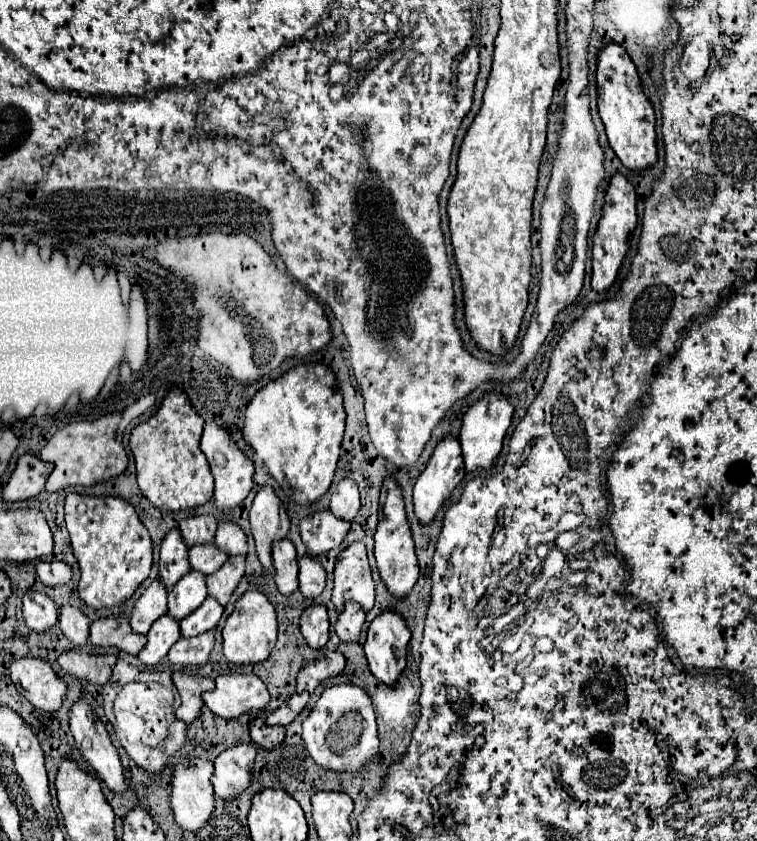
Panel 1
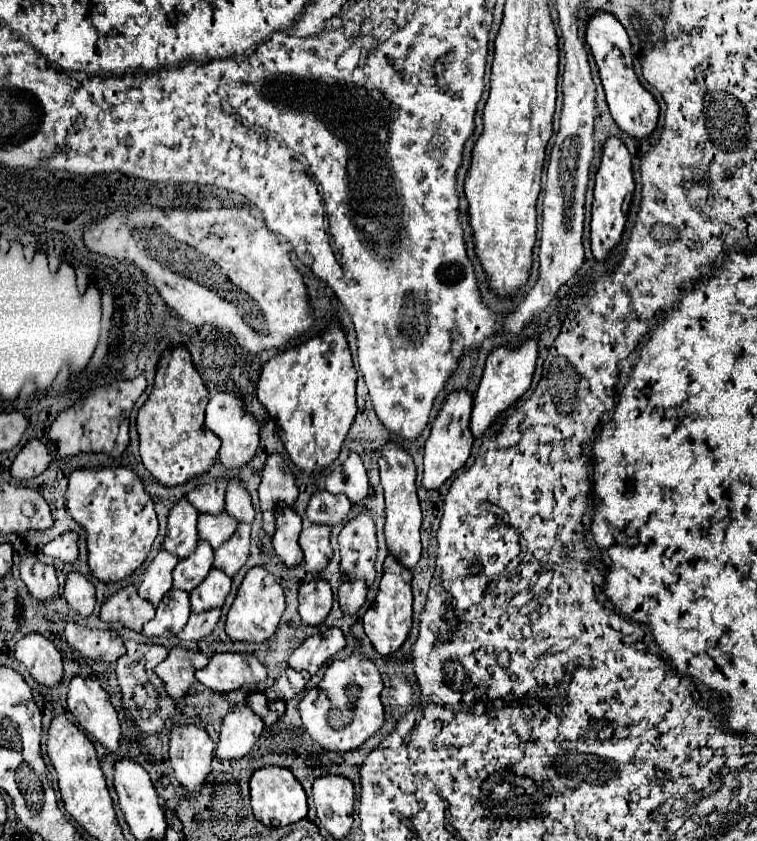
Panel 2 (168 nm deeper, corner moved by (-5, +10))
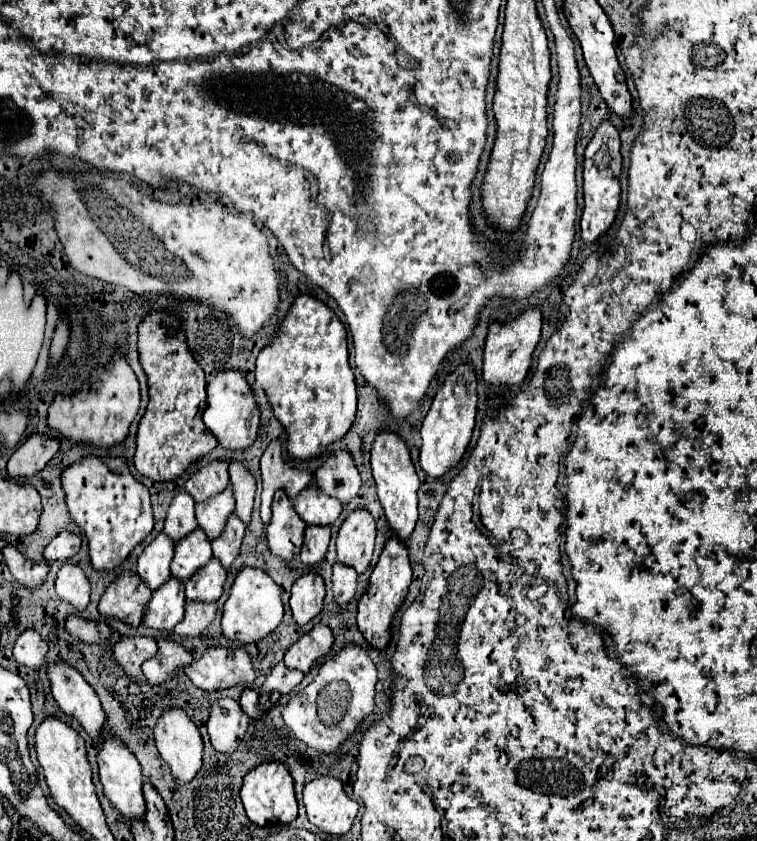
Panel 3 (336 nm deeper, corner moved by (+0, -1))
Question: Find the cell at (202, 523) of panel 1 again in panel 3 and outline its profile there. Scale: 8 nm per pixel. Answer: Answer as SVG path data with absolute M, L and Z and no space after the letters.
M212 461L186 481L186 491L196 503L222 493L228 487L228 463Z

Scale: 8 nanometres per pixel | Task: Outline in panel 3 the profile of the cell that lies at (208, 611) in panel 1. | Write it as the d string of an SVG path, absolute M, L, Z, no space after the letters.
M212 559L206 567L194 573L186 583L186 601L200 601L200 603L214 603L220 599L224 591L226 569Z

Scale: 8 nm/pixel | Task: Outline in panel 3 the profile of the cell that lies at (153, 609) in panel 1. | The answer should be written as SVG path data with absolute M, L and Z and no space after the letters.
M160 533L138 557L136 573L152 591L162 587L170 579L172 555L174 555L174 541L164 533Z

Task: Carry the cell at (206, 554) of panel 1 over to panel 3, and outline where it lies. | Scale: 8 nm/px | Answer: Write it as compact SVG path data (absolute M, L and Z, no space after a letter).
M226 487L222 493L218 493L212 499L206 499L196 505L196 521L202 531L206 531L206 537L214 541L226 527L226 519L234 511L234 497L232 489Z

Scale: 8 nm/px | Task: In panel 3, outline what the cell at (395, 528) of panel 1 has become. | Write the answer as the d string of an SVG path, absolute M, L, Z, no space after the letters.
M382 431L374 441L370 463L372 463L374 481L378 485L378 499L384 507L388 525L396 533L396 537L402 543L406 543L406 539L410 539L410 535L414 531L414 525L416 525L416 519L418 519L416 491L418 491L418 485L420 485L418 475L416 475L414 465L412 465L412 459L410 459L410 451L398 435Z

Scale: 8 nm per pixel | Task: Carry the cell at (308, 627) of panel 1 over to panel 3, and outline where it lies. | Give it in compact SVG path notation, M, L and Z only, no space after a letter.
M308 573L294 583L290 609L292 609L294 621L300 627L310 623L322 611L322 603L324 603L324 581L320 575Z

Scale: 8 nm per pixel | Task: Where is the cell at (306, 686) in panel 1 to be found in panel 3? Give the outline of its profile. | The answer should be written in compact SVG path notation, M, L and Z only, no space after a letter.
M316 625L310 633L306 633L302 639L298 639L284 655L284 663L290 669L302 671L304 675L310 673L312 665L330 653L334 643L334 635L330 627L326 625Z

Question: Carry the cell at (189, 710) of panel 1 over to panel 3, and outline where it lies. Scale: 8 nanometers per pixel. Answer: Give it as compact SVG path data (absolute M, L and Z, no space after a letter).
M158 639L158 655L154 659L148 659L142 665L142 671L150 685L162 685L166 679L174 677L174 671L184 669L192 663L192 655L178 643L168 639Z

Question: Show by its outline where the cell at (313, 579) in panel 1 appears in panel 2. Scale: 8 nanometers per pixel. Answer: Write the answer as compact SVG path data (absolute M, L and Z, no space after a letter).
M307 524L303 528L299 546L303 548L307 570L319 572L329 564L329 560L333 556L329 536L331 536L331 526L327 526L327 524Z

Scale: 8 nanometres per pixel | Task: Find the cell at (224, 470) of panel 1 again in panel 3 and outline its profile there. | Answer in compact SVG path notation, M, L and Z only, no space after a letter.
M222 371L212 383L208 383L208 407L204 411L204 425L214 433L224 449L246 451L258 433L260 411L256 407L250 385L238 371Z

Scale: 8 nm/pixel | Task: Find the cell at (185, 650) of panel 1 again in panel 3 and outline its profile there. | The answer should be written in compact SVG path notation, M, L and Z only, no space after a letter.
M186 603L184 619L174 627L176 637L198 637L216 617L216 603Z

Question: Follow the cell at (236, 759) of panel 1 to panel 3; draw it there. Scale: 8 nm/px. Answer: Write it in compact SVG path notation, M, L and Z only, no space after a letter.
M218 699L210 709L210 719L206 723L210 741L218 753L232 755L248 731L250 719L242 711L240 703L234 699Z

